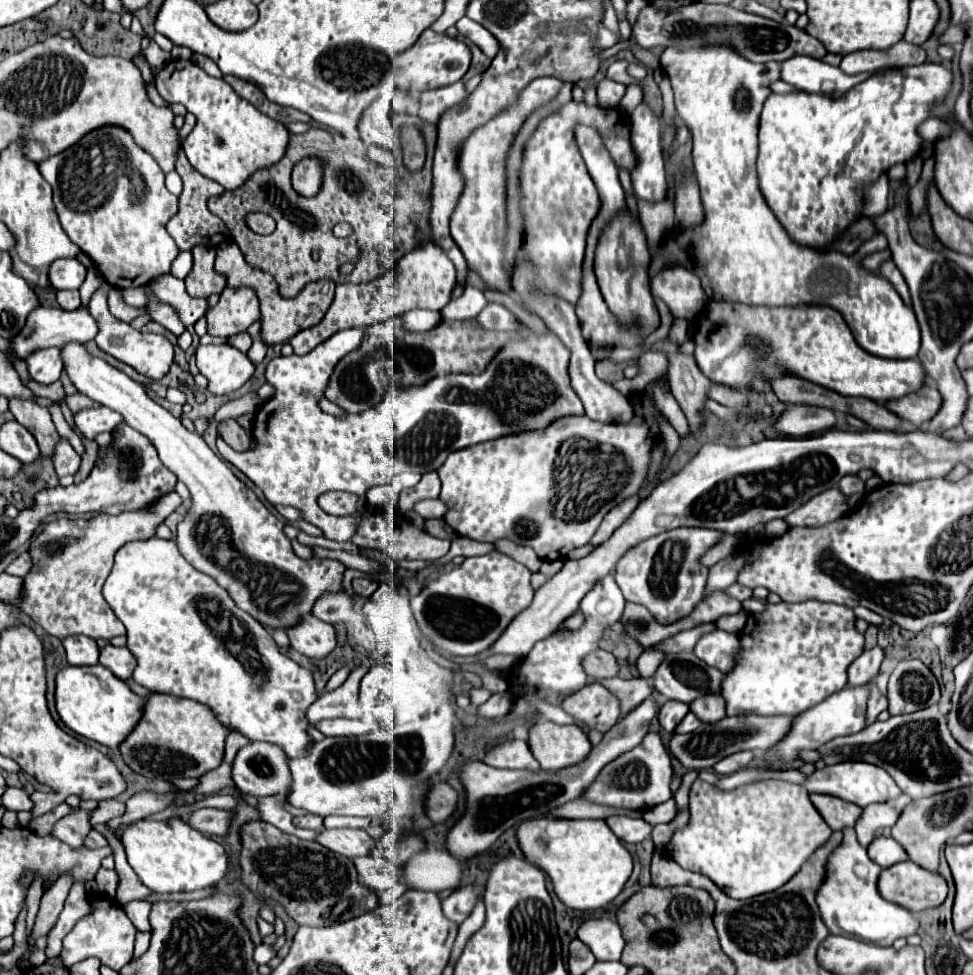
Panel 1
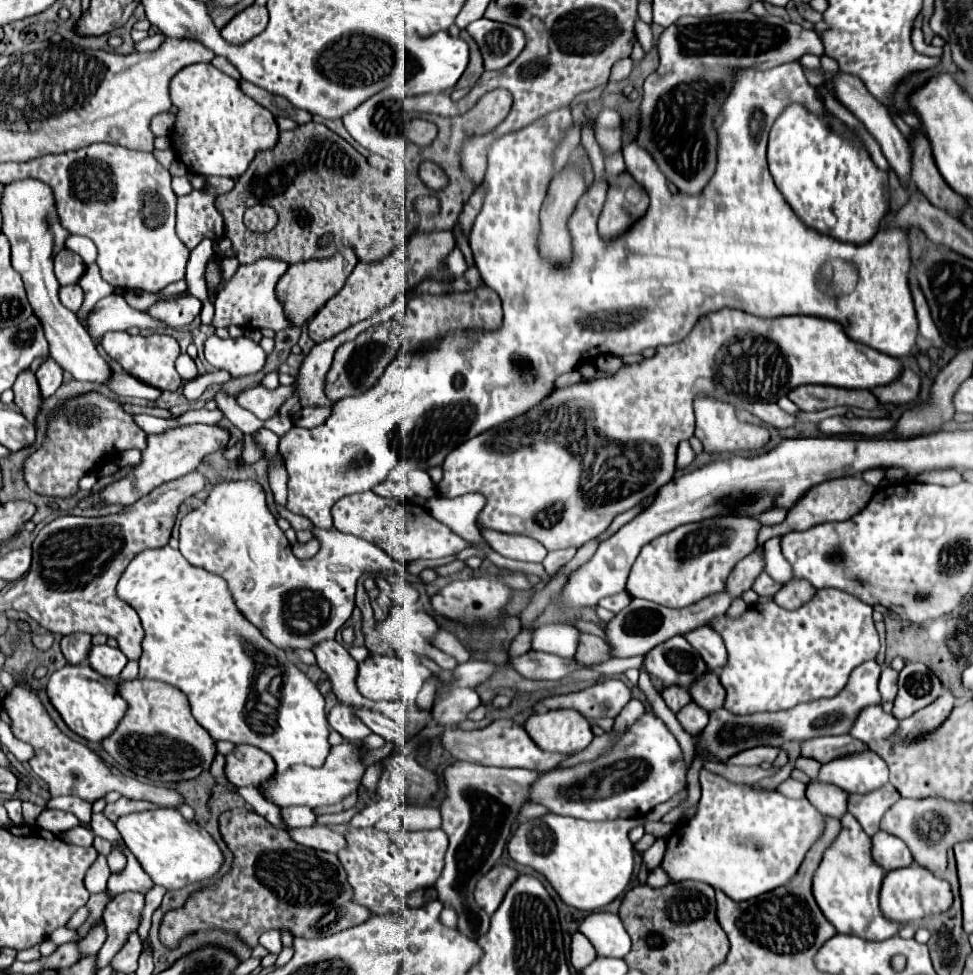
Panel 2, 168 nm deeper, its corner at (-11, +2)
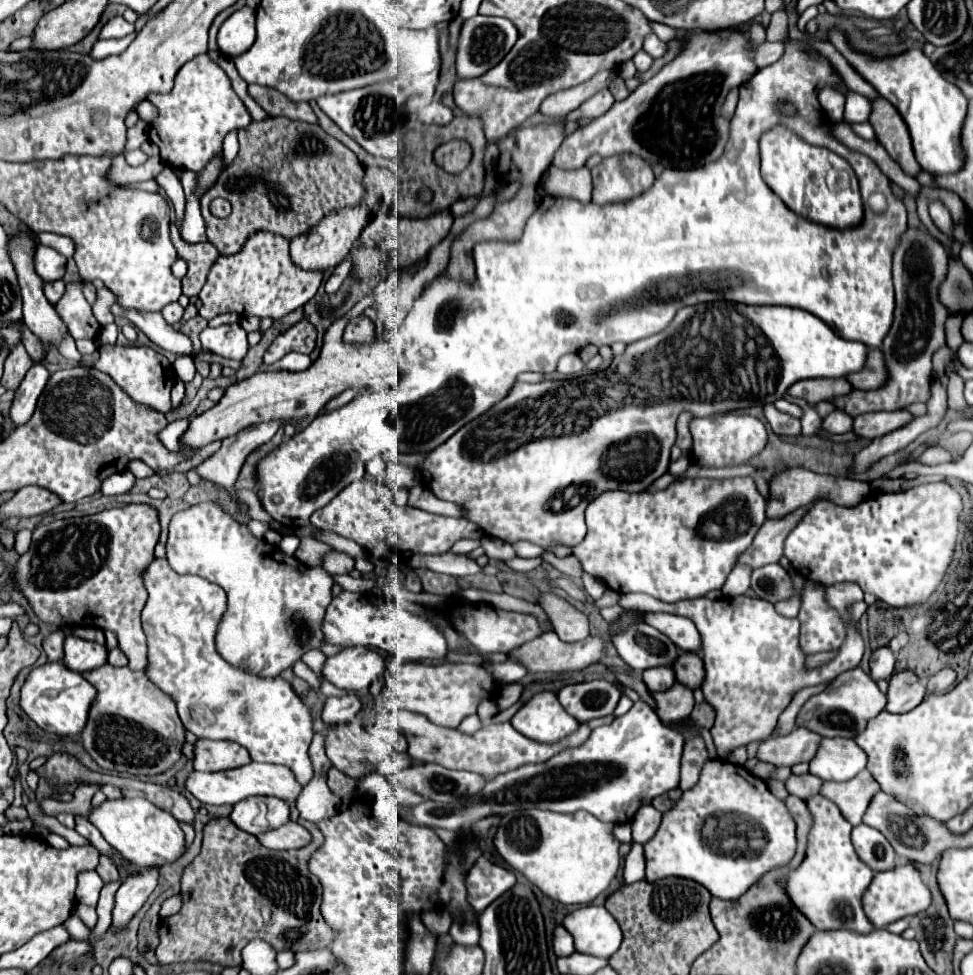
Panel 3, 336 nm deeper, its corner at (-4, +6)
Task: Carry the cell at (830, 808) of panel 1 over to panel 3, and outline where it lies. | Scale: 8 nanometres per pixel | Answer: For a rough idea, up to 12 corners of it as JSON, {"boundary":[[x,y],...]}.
{"boundary":[[790,775],[786,791],[800,799],[816,795],[822,779],[816,775]]}

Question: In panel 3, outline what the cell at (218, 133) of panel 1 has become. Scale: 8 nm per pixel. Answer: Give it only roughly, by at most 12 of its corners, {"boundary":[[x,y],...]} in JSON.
{"boundary":[[208,57],[178,71],[148,139],[200,171],[252,117]]}

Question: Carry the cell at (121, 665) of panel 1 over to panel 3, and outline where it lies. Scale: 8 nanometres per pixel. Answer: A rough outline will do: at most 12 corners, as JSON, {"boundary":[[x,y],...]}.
{"boundary":[[64,639],[62,663],[78,673],[106,663],[106,647]]}

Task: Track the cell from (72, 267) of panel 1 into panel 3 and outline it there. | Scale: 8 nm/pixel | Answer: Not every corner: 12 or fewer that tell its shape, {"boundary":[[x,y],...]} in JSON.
{"boundary":[[38,245],[34,269],[42,281],[58,281],[66,259],[52,247]]}

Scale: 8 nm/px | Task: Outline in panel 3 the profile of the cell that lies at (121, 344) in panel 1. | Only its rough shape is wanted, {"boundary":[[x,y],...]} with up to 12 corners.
{"boundary":[[102,345],[96,369],[132,401],[170,411],[174,371],[150,347]]}

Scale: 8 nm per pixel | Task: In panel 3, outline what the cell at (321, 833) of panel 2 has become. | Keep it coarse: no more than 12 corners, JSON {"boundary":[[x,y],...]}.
{"boundary":[[286,823],[258,841],[266,849],[300,849],[310,833],[298,823]]}

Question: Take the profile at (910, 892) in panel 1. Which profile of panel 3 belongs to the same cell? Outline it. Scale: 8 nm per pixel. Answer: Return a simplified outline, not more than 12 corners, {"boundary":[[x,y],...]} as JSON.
{"boundary":[[912,863],[876,873],[862,907],[874,929],[928,909]]}

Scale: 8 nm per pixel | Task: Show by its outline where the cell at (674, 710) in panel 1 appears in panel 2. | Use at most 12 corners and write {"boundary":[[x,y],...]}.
{"boundary":[[681,687],[663,689],[661,697],[673,713],[691,703],[689,691]]}

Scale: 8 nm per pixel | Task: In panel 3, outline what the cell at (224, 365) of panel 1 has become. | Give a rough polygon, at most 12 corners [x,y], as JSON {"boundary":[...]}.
{"boundary":[[240,323],[206,327],[204,351],[226,359],[244,359],[246,331]]}

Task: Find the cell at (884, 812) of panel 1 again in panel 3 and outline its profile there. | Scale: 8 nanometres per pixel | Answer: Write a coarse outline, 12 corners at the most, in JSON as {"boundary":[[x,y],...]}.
{"boundary":[[864,769],[852,781],[826,783],[820,795],[858,825],[880,785]]}

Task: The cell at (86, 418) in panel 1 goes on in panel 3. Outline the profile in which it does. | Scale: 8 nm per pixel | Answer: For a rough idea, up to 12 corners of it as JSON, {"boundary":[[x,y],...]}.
{"boundary":[[188,419],[168,423],[160,441],[170,453],[178,453],[178,437],[188,429]]}

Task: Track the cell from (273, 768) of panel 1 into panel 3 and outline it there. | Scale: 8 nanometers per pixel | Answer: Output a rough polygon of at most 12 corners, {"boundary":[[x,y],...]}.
{"boundary":[[198,739],[196,771],[226,771],[250,763],[234,741]]}

